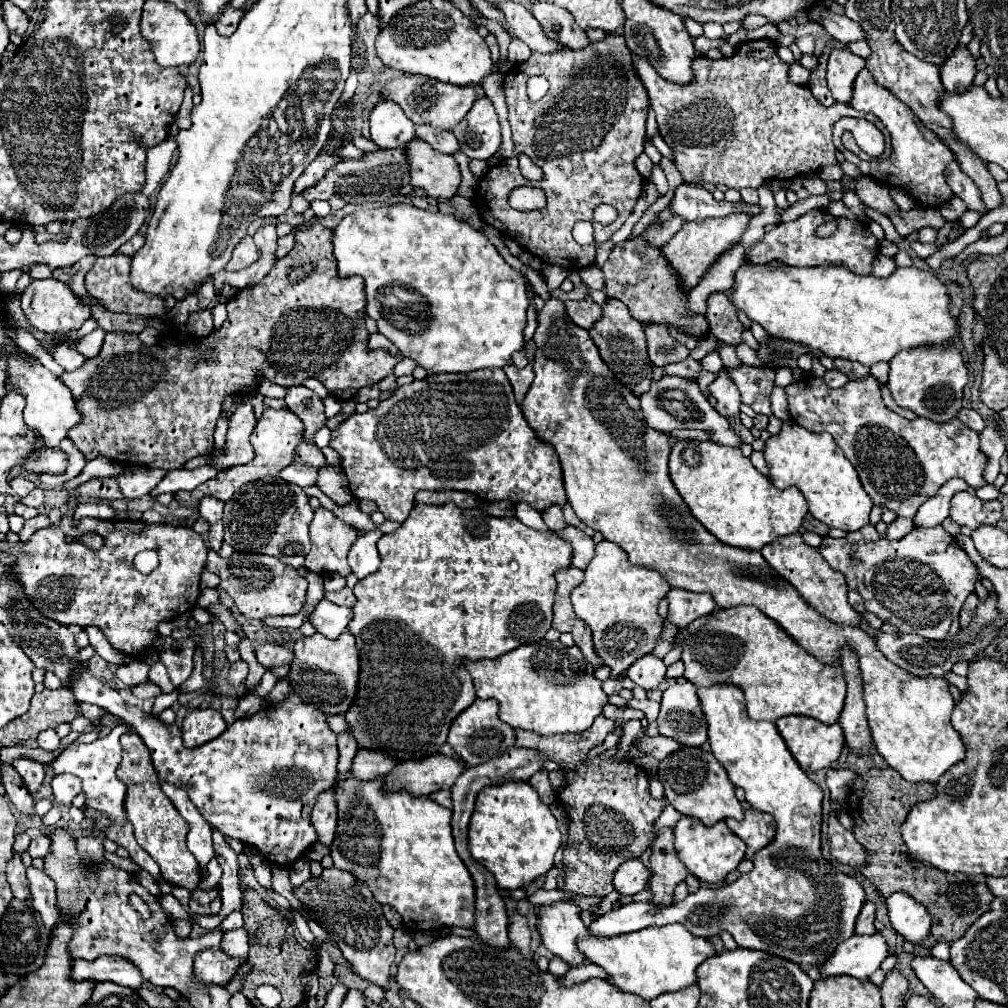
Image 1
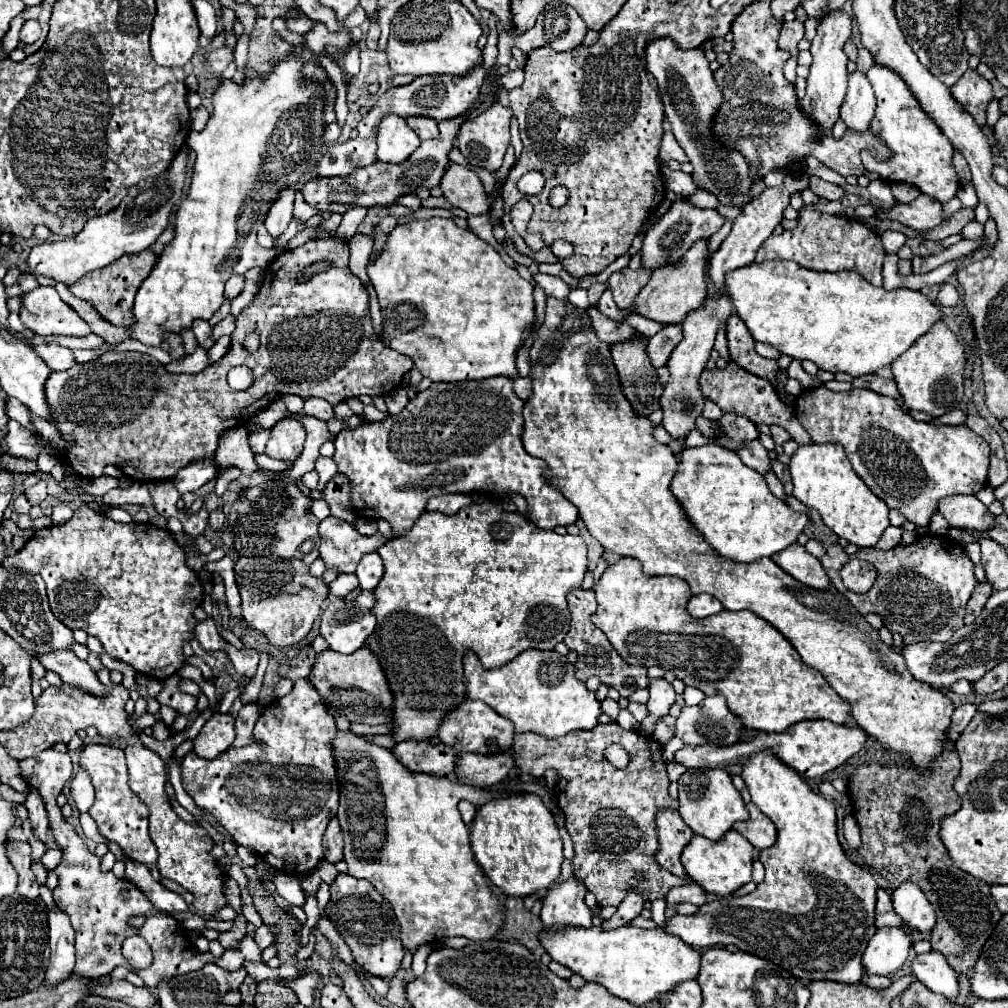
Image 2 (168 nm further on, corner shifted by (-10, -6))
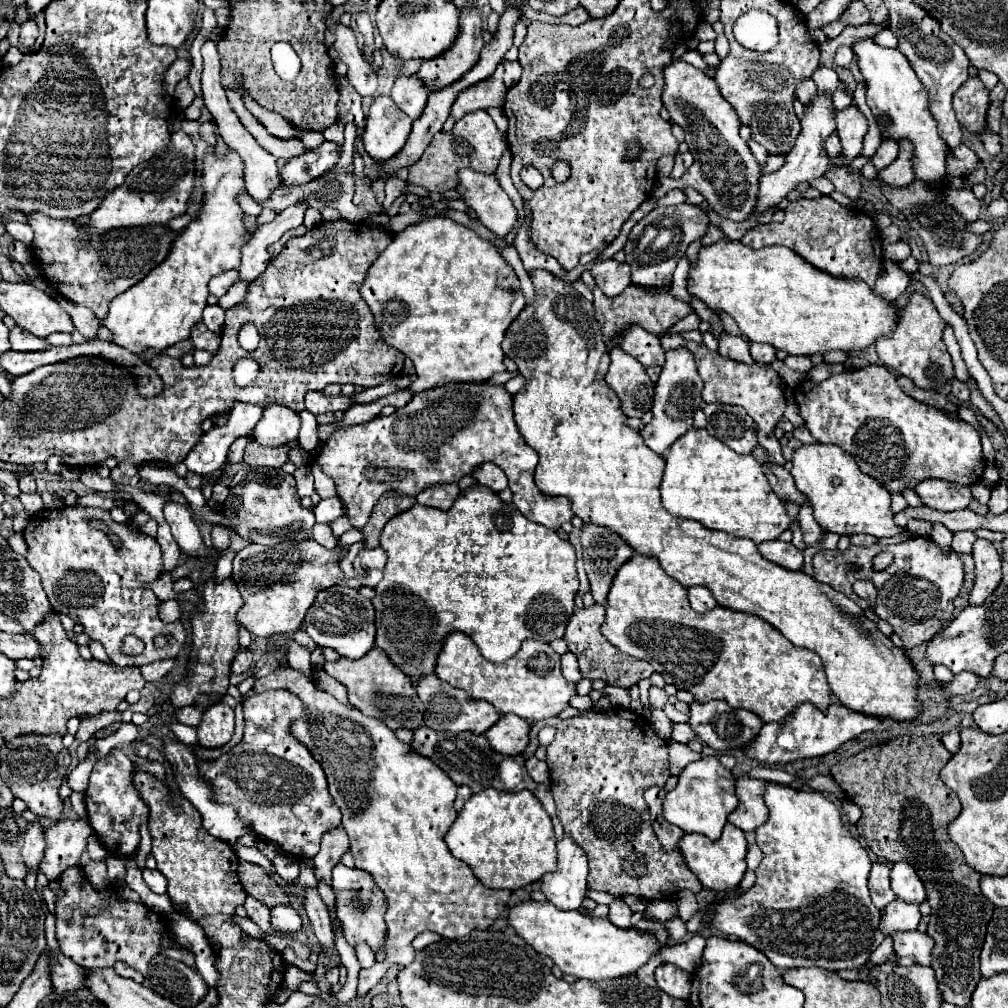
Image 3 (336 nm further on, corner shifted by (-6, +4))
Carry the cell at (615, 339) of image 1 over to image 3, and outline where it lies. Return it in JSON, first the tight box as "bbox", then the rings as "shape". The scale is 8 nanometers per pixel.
{"bbox":[606,346,654,416],"shape":[[[614,346],[610,350],[610,370],[606,374],[608,386],[618,394],[622,410],[628,416],[642,416],[652,408],[654,384],[646,374],[646,368],[622,348]]]}

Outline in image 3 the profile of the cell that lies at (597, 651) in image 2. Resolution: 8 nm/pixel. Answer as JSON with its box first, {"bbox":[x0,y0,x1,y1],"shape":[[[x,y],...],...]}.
{"bbox":[564,604,654,688],"shape":[[[594,604],[590,608],[582,606],[582,608],[576,608],[570,622],[568,622],[568,628],[566,628],[566,634],[564,634],[564,640],[568,642],[568,650],[576,654],[578,658],[578,664],[580,664],[580,674],[582,678],[590,678],[590,680],[604,680],[606,684],[612,684],[612,686],[620,686],[620,688],[630,688],[632,684],[638,684],[640,680],[644,678],[650,678],[650,674],[654,672],[652,664],[648,664],[646,660],[638,660],[638,658],[632,658],[624,652],[620,652],[616,646],[612,646],[602,634],[600,634],[600,624],[604,620],[604,606],[600,604]]]}

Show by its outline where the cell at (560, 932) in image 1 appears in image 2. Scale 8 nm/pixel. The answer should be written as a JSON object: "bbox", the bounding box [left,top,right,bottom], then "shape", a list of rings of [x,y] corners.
{"bbox":[540,874,592,928],"shape":[[[572,874],[566,882],[552,884],[548,888],[548,894],[542,898],[542,912],[540,918],[546,928],[550,926],[592,926],[592,912],[584,904],[588,888],[584,882],[578,882],[578,878]]]}

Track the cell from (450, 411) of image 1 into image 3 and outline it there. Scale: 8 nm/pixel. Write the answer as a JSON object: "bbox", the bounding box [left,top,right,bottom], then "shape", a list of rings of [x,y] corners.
{"bbox":[316,382,574,530],"shape":[[[450,382],[430,388],[426,392],[418,392],[406,406],[398,408],[392,416],[376,416],[370,422],[336,430],[324,442],[320,454],[316,456],[316,462],[322,466],[324,474],[334,478],[338,498],[342,500],[344,512],[350,516],[354,528],[362,528],[368,522],[376,502],[384,494],[396,492],[398,496],[418,496],[428,486],[458,482],[462,476],[472,474],[484,462],[494,462],[504,470],[510,482],[510,490],[514,494],[514,504],[528,520],[556,530],[574,516],[568,498],[546,496],[534,484],[538,454],[524,442],[514,424],[512,394],[504,388],[504,384],[492,386],[488,382]]]}

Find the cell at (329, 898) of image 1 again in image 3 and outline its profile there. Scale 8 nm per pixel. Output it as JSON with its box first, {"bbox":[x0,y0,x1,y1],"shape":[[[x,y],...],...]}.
{"bbox":[332,864,388,952],"shape":[[[338,864],[332,870],[332,890],[336,894],[336,914],[344,926],[344,934],[346,940],[356,946],[360,942],[368,944],[374,952],[384,950],[386,944],[386,922],[384,922],[384,914],[388,910],[386,906],[386,898],[384,892],[376,886],[374,878],[368,876],[368,872],[358,870],[358,868],[346,868],[342,864]]]}

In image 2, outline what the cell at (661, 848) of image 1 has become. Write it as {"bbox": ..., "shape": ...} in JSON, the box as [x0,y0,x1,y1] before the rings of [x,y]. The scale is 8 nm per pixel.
{"bbox":[656,808,694,878],"shape":[[[670,808],[658,810],[656,832],[658,832],[658,842],[660,842],[660,848],[656,852],[656,862],[668,872],[684,878],[686,872],[680,864],[680,854],[684,846],[692,840],[694,832],[682,822],[680,814]]]}

